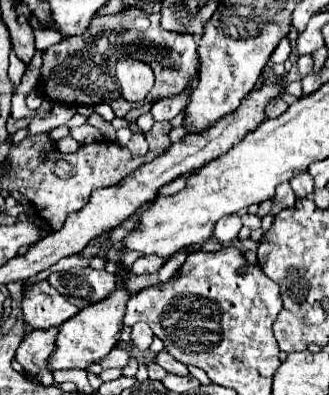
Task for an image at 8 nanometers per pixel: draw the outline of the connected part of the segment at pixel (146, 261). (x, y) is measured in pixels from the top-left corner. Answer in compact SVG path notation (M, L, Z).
M143 255L143 257L139 257L139 259L133 263L131 273L135 273L135 275L141 275L141 273L157 273L157 269L161 269L163 261L165 261L165 259L155 257L155 255Z

